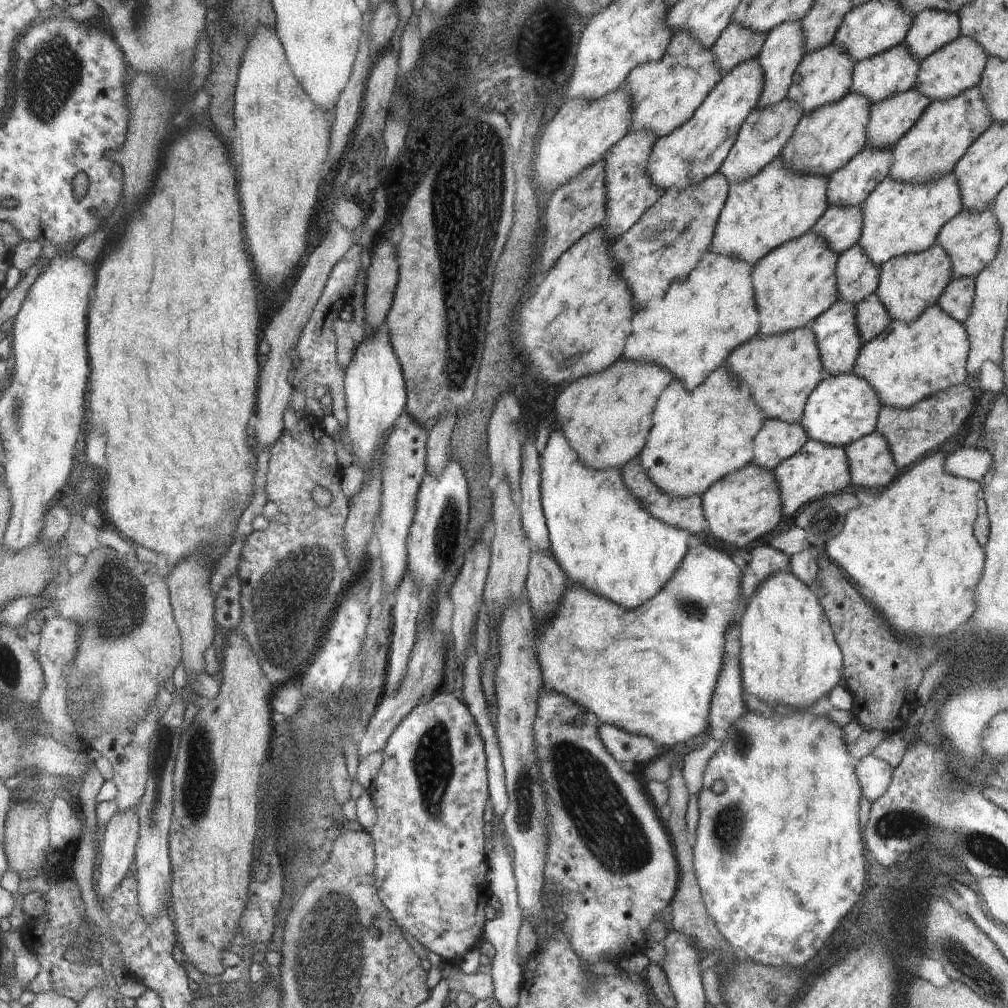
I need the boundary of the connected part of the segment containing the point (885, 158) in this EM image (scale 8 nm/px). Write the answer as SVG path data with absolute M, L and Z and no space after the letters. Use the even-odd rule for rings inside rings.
M865 147L829 176L828 202L832 206L860 208L870 192L874 192L874 188L889 174L890 166L891 148Z

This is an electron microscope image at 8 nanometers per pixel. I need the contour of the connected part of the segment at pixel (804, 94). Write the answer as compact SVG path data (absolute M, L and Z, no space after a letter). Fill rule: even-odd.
M834 43L810 52L803 58L786 100L796 102L802 108L804 116L812 114L812 110L818 110L820 106L834 104L834 102L842 100L846 94L851 92L855 64L854 58L844 48L834 46Z

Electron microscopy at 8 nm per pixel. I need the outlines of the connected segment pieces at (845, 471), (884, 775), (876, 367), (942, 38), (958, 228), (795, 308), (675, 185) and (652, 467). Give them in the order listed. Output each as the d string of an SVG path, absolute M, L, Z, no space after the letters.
M809 440L799 454L788 458L782 465L776 466L774 474L776 482L779 482L780 496L784 498L784 510L788 517L794 516L793 514L800 507L818 500L822 496L838 494L850 489L851 485L851 470L844 449L820 444L816 440Z
M870 755L862 758L857 765L856 774L859 774L864 796L870 802L875 802L888 790L893 769L884 760Z
M938 304L928 306L920 318L914 322L891 322L891 327L886 332L879 334L879 337L863 344L859 352L859 359L856 362L854 373L860 378L864 378L876 391L876 396L880 399L881 406L890 408L912 408L924 398L930 398L932 394L952 388L952 386L962 386L966 384L966 372L968 360L968 334L962 323L958 322L952 315L946 314Z
M922 10L912 20L911 30L904 38L904 46L912 56L922 60L930 58L940 48L956 41L960 35L960 20L954 12Z
M990 203L986 210L980 210L980 212L963 208L960 214L956 214L956 217L940 230L937 244L944 248L944 252L948 254L948 258L952 262L952 281L955 281L956 278L978 276L992 264L996 254L999 253L999 246L1002 244L1000 234L1002 226L996 220L992 206L993 204Z
M808 231L802 238L786 242L778 249L772 250L767 257L762 258L754 265L751 275L755 288L755 302L760 317L759 333L764 336L772 334L788 334L796 328L804 328L813 323L820 314L826 313L839 299L836 288L836 264L839 254L828 248L822 238L814 232Z
M757 58L738 64L738 68L723 76L688 122L676 128L671 135L656 140L648 158L647 175L650 182L666 192L670 189L686 190L692 184L710 178L730 153L744 120L759 105L763 85L764 71Z
M726 368L716 370L698 389L688 392L673 379L652 410L648 446L639 455L640 466L664 494L686 498L702 496L724 477L756 462L758 438L768 418L756 406L746 384L736 382Z

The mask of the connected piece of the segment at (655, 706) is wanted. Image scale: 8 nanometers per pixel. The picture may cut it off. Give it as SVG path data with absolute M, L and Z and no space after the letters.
M700 544L688 552L680 570L676 570L675 577L670 578L668 584L664 584L664 588L654 598L650 598L648 602L634 610L620 608L618 604L606 600L604 596L598 596L578 584L570 584L564 593L563 601L560 602L560 610L556 610L556 614L546 624L536 624L536 656L542 670L543 686L546 686L546 690L564 694L566 698L576 702L580 708L584 708L584 711L596 714L596 718L600 718L600 723L613 725L629 734L652 738L656 744L666 750L689 746L694 736L698 736L708 726L708 718L711 717L712 696L716 692L716 682L719 681L720 670L724 668L724 660L726 660L724 650L726 650L728 630L732 630L734 624L739 624L742 610L746 608L746 602L748 602L742 598L740 586L743 582L744 568L734 564L722 550Z

